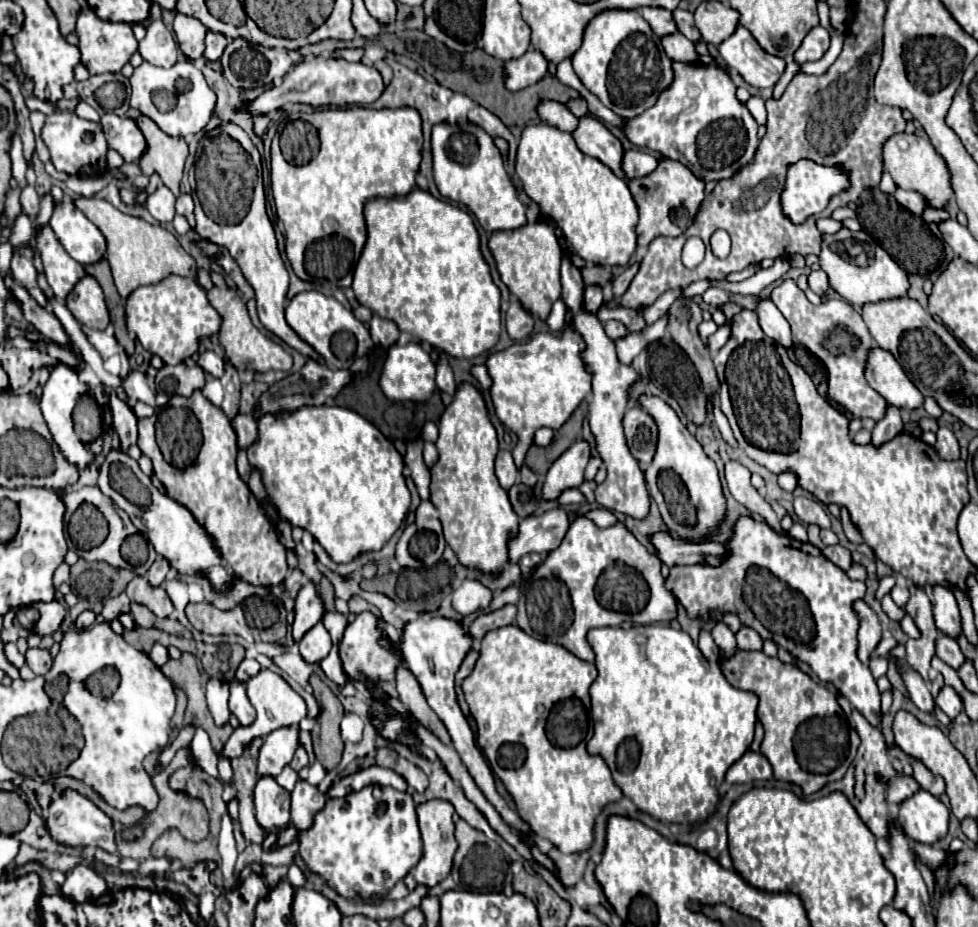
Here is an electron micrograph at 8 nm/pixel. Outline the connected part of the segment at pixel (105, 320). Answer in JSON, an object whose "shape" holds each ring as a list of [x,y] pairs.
{"shape":[[[84,276],[76,288],[72,288],[66,306],[82,326],[104,330],[110,324],[102,288],[92,276]]]}

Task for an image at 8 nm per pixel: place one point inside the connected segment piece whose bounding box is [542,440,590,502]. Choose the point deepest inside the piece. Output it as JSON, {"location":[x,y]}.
{"location":[567,472]}

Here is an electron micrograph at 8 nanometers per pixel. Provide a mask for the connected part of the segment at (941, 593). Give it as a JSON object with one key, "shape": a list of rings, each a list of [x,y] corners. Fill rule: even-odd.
{"shape":[[[934,586],[934,618],[936,628],[944,636],[958,638],[962,634],[962,618],[954,594],[944,586]]]}

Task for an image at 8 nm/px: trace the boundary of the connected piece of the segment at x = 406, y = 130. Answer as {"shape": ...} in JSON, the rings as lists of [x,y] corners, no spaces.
{"shape":[[[357,105],[324,108],[300,116],[289,115],[290,122],[272,140],[271,156],[284,156],[288,164],[270,164],[271,190],[276,214],[284,224],[284,250],[294,274],[300,280],[316,284],[324,294],[330,294],[330,284],[350,286],[352,282],[354,266],[366,242],[364,204],[376,196],[404,196],[414,190],[414,178],[422,160],[422,120],[414,108],[374,110],[371,106]]]}

